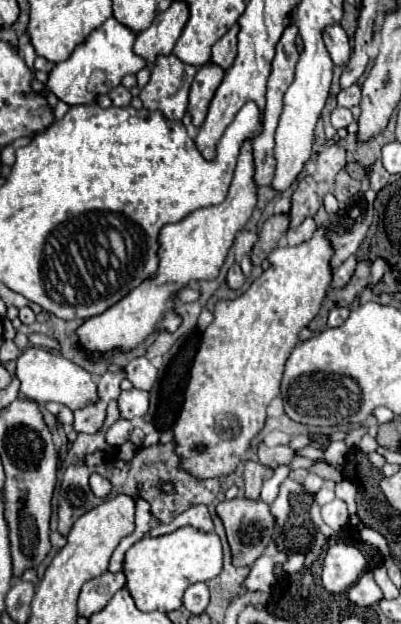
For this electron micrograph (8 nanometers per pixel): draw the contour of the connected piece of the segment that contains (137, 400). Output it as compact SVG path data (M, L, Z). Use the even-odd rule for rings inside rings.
M140 389L122 391L118 397L118 409L120 409L122 419L144 417L148 411L148 393Z

